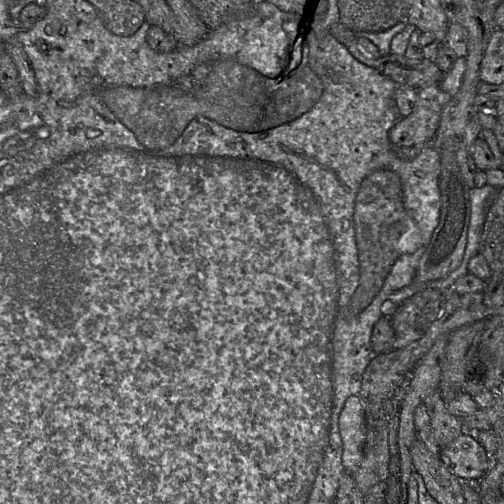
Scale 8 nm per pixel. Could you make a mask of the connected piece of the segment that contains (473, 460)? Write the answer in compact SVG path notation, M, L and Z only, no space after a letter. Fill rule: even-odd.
M469 433L460 435L442 448L439 457L444 465L463 481L480 481L492 466L492 458Z

